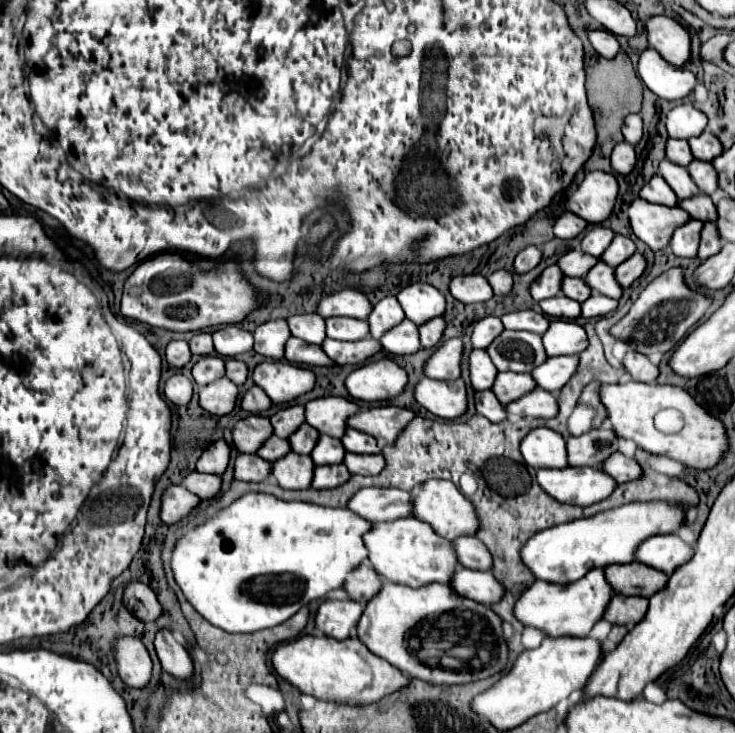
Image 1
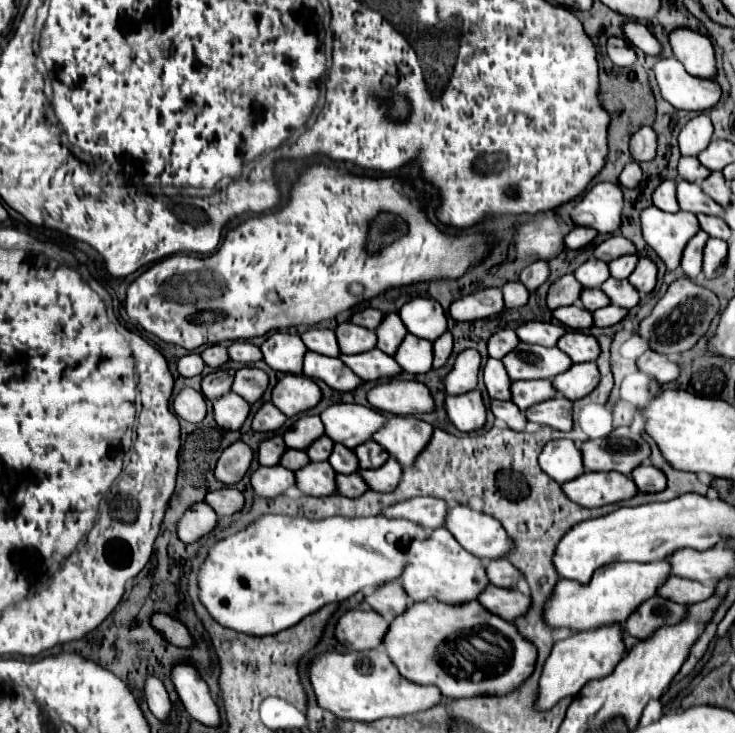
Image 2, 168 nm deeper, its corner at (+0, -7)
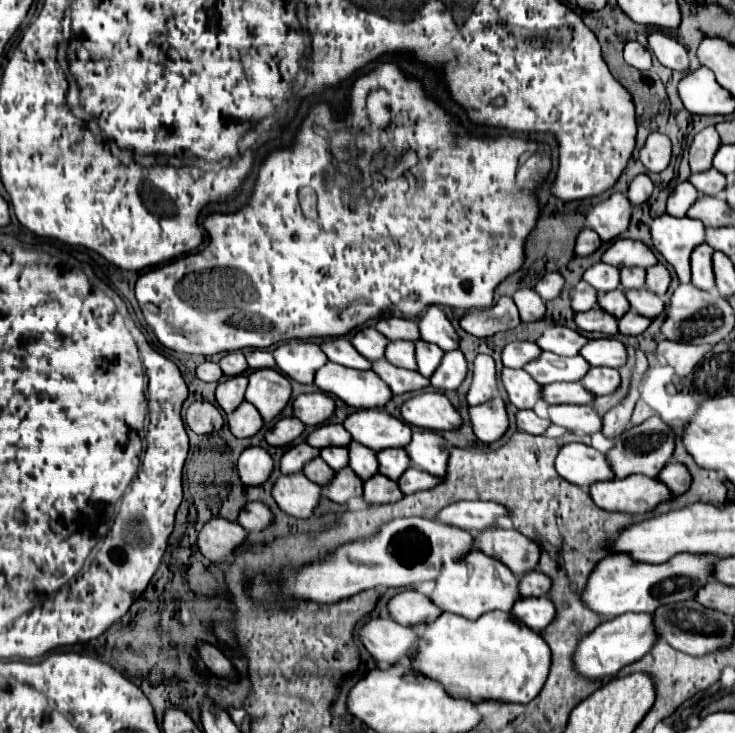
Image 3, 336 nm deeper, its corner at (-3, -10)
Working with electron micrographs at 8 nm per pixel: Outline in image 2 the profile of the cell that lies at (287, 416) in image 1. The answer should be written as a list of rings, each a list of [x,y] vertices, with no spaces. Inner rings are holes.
[[[305,416],[305,418],[299,418],[289,424],[289,428],[283,434],[283,440],[285,440],[287,448],[307,450],[309,444],[313,444],[313,440],[321,438],[323,434],[325,434],[325,426],[323,426],[321,418]]]

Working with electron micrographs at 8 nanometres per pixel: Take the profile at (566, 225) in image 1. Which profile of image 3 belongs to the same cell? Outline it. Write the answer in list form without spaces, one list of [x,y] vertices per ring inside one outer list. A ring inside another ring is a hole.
[[[582,229],[576,239],[576,255],[586,257],[586,255],[594,253],[600,245],[602,245],[602,241],[600,241],[598,233],[594,233],[592,229]]]

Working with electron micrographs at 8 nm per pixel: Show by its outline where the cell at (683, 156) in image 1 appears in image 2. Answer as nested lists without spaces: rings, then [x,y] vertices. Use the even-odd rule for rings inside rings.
[[[681,158],[679,160],[679,178],[687,180],[687,182],[695,182],[701,184],[701,180],[705,180],[705,176],[709,176],[711,170],[705,168],[697,158]]]

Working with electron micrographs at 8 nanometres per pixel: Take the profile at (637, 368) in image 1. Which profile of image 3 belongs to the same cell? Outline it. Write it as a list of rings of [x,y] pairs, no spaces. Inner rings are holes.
[[[664,339],[656,347],[656,355],[666,365],[670,365],[678,377],[686,377],[708,349],[710,349],[710,345],[696,347],[696,345],[684,345],[684,343],[674,343],[674,341]]]

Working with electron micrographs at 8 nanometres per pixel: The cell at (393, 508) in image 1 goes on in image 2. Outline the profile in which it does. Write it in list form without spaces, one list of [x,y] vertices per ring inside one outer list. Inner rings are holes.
[[[411,498],[411,500],[385,508],[383,514],[393,516],[393,518],[397,518],[397,516],[409,518],[409,520],[425,526],[425,530],[431,532],[439,526],[445,526],[445,518],[449,514],[449,504],[441,498]]]

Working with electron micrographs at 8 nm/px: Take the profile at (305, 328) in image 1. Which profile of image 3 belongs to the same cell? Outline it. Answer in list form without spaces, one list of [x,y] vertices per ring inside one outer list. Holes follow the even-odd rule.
[[[332,337],[322,341],[320,349],[332,363],[340,363],[352,369],[370,369],[370,361],[364,359],[346,337]]]

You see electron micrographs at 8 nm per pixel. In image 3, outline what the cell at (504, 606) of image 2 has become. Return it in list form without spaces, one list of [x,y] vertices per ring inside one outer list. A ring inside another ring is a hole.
[[[548,597],[518,599],[512,607],[512,615],[534,631],[544,629],[554,619],[554,603]]]

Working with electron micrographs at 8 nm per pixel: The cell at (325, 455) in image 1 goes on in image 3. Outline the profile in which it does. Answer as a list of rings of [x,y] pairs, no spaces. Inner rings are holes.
[[[352,441],[348,445],[350,451],[350,459],[348,459],[348,467],[364,481],[368,477],[372,477],[378,471],[378,461],[376,461],[376,451]]]

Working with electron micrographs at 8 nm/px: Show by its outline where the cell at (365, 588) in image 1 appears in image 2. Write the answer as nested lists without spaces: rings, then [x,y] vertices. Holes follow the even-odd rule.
[[[393,582],[393,584],[381,586],[377,592],[367,596],[365,602],[375,612],[379,612],[387,622],[391,622],[393,616],[399,616],[399,614],[403,614],[407,610],[409,596],[407,596],[407,592],[405,592],[405,588],[401,584]]]

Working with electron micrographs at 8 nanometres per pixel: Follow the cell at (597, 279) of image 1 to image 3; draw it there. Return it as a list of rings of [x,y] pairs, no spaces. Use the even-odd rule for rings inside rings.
[[[632,289],[624,291],[630,307],[644,317],[656,317],[664,309],[664,301],[658,295],[652,295],[648,289]]]

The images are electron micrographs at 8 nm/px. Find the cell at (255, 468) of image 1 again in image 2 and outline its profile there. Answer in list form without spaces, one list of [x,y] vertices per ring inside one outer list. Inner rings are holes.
[[[261,466],[251,476],[251,486],[257,496],[281,496],[287,488],[295,486],[295,472],[283,466]]]

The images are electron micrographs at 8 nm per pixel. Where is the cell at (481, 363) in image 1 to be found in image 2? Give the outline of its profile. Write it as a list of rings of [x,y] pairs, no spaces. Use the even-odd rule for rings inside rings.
[[[489,358],[483,368],[483,380],[487,386],[487,392],[495,400],[509,400],[511,398],[511,378],[507,376],[507,370],[501,360]]]

